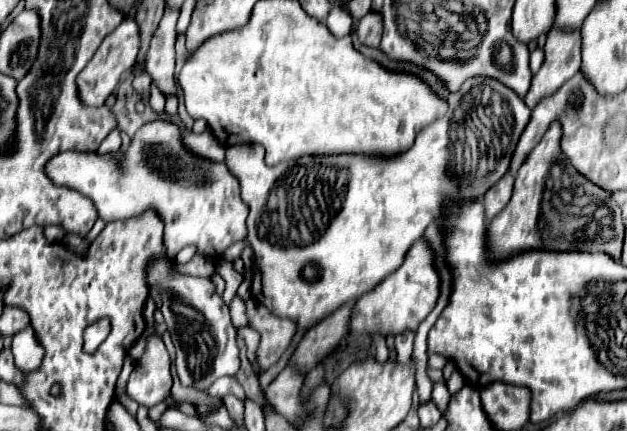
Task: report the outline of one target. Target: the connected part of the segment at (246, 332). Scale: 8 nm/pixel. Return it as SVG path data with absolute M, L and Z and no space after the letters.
M238 327L236 333L246 341L246 347L248 347L248 359L252 361L254 369L260 371L258 365L256 365L256 361L254 361L254 353L256 353L256 347L258 347L258 333L256 333L252 327Z

